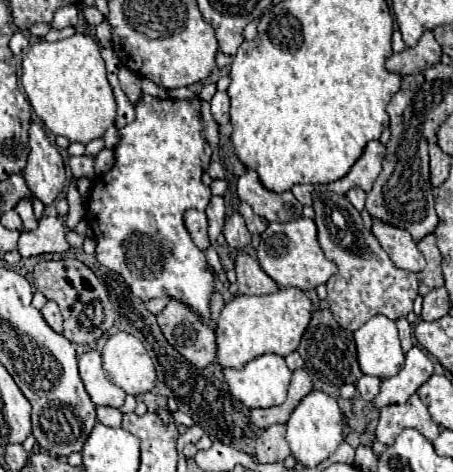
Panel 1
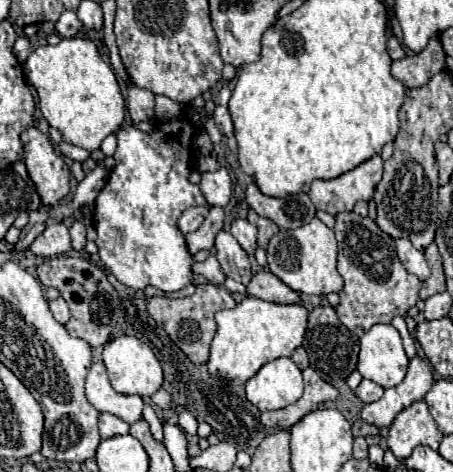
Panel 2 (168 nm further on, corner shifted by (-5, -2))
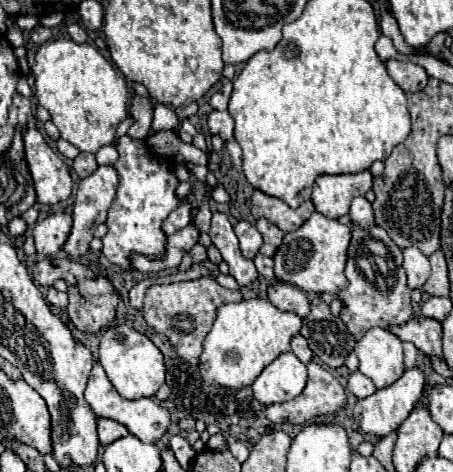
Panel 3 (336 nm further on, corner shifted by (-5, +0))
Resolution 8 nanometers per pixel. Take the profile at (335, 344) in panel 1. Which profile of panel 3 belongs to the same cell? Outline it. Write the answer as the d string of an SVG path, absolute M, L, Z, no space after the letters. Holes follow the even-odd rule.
M314 299L310 303L310 315L304 319L300 335L308 341L320 363L330 369L342 367L356 345L342 319L334 317L328 303L322 299Z

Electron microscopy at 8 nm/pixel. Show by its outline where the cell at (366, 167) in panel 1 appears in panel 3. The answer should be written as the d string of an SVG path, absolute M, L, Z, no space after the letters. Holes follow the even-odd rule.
M360 171L350 175L320 175L312 189L312 203L318 213L328 219L348 215L350 203L358 195L372 189L372 173Z

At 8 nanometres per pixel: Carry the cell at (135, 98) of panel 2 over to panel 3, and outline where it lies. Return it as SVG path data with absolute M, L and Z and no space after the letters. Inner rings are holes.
M134 97L130 105L130 117L134 117L134 123L128 129L128 135L134 139L146 139L146 133L152 125L152 103L148 97Z

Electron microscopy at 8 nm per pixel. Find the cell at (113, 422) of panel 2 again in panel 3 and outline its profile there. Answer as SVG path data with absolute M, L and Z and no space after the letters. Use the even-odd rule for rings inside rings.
M104 417L98 419L98 437L104 447L120 437L126 437L126 435L128 435L128 429L122 423L112 421L112 419L104 419Z

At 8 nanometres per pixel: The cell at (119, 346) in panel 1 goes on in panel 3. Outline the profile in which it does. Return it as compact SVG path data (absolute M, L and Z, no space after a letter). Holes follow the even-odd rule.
M118 325L118 327L106 329L106 333L102 335L98 353L100 353L98 361L102 363L110 383L116 387L116 391L124 399L154 397L156 391L160 389L160 385L164 383L166 367L164 367L162 353L146 335L130 329L128 325Z

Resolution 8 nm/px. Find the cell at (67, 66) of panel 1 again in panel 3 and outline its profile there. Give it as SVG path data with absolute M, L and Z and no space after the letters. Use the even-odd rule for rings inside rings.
M54 39L40 45L36 51L36 63L32 67L32 75L36 79L34 83L34 95L38 103L48 109L52 123L58 127L60 137L70 141L80 151L96 153L100 147L110 145L114 141L116 127L120 121L128 117L128 89L124 77L102 57L102 53L90 45L90 43L74 43L72 39Z

